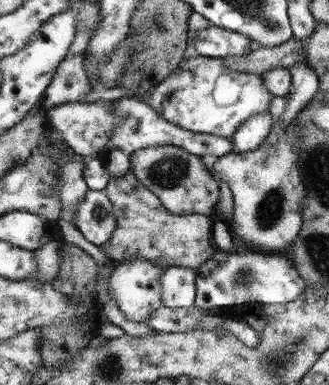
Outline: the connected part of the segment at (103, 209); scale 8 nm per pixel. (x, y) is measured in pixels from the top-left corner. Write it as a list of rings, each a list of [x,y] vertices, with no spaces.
[[[88,191],[84,201],[78,211],[78,220],[75,226],[83,237],[94,243],[94,245],[104,245],[115,228],[115,215],[113,203],[107,196],[107,191]]]

